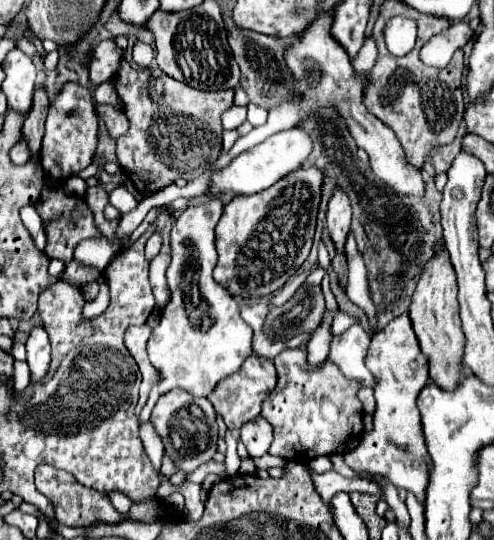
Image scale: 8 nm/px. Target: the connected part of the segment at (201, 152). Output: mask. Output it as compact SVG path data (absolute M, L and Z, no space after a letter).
M126 60L120 62L112 80L122 102L122 112L130 122L128 132L116 138L116 154L140 194L148 196L178 178L190 182L214 166L222 150L220 116L232 106L234 90L194 90L162 74L158 66L136 70Z

